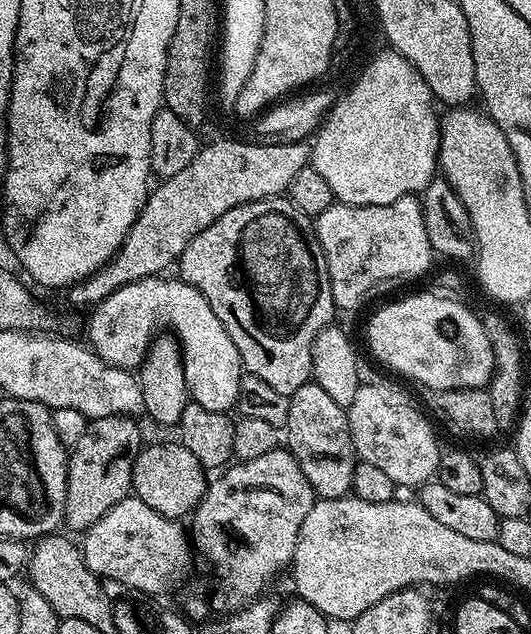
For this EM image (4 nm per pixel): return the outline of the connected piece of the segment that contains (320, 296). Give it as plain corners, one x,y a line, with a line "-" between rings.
286,197
237,205
185,245
178,267
183,282
201,292
217,313
217,321
225,325
225,333
233,337
246,374
261,377
277,393
288,397
301,385
312,382
313,341
317,333
332,326
331,318
337,315
325,253
315,235
312,216
301,213

